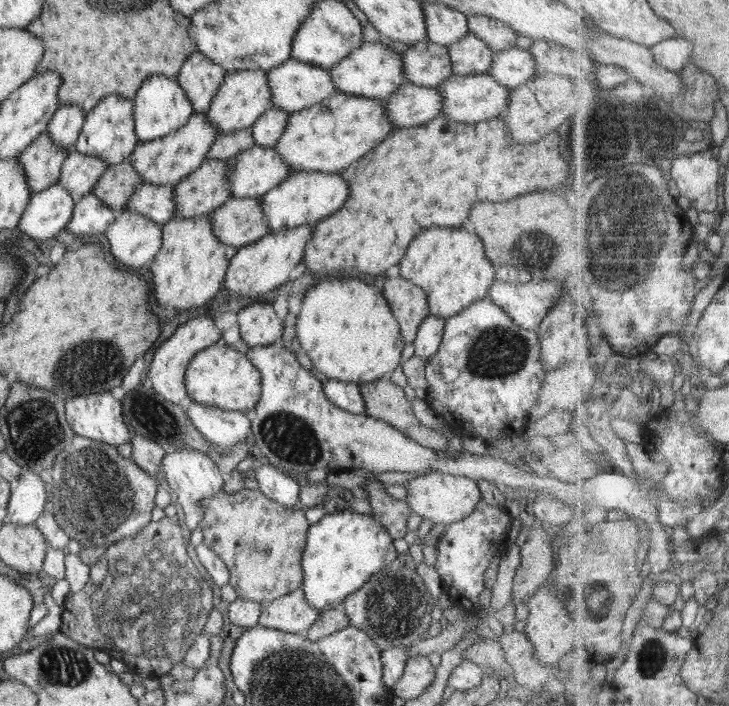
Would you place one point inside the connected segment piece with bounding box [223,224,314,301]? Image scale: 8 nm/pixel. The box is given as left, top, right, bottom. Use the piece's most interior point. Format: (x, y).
(265, 265)

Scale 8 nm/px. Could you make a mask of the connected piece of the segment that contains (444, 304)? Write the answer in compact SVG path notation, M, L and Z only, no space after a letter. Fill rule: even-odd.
M430 228L412 240L402 262L400 274L422 288L427 296L429 312L434 317L455 316L470 304L487 296L495 281L495 265L488 260L482 240L474 232L460 228Z

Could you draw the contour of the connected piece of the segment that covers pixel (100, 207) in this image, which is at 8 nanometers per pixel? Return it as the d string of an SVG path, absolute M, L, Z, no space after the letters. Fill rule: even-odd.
M90 192L75 200L66 229L76 236L88 234L94 237L95 234L106 232L116 215L112 208L108 208L108 204Z

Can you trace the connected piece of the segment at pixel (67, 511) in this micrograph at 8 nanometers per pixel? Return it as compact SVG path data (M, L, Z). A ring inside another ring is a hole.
M75 435L72 450L60 451L52 470L52 476L41 476L50 478L46 485L48 512L52 512L62 530L77 540L82 548L111 547L128 536L136 538L142 527L152 522L160 481L144 472L132 459L118 454L116 447ZM76 458L78 462L74 462Z

